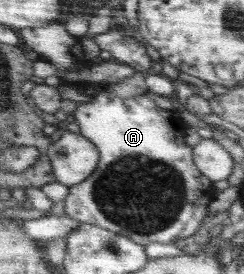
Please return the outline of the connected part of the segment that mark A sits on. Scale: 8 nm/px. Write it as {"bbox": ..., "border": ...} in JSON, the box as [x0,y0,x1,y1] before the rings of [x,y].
{"bbox":[65,85,216,247],"border":[[[106,85],[95,87],[98,90],[92,94],[92,100],[78,104],[70,119],[78,124],[80,134],[96,145],[98,166],[81,183],[69,187],[65,198],[66,215],[80,223],[117,230],[143,247],[151,242],[172,243],[194,236],[200,230],[208,204],[216,192],[213,181],[195,167],[192,147],[184,141],[188,124],[182,120],[178,109],[162,109],[144,94],[122,98],[108,92]]]}

